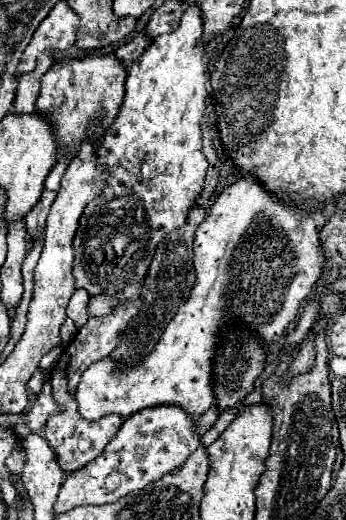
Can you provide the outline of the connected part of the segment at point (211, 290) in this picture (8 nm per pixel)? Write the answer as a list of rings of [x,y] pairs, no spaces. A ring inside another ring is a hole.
[[[250,176],[246,178],[238,178],[232,186],[228,186],[220,196],[218,200],[214,202],[214,206],[210,208],[206,220],[198,226],[196,230],[196,240],[194,240],[194,268],[196,268],[196,286],[192,288],[192,294],[188,298],[188,302],[184,306],[180,306],[180,310],[176,312],[176,316],[172,318],[172,322],[166,326],[160,342],[156,344],[156,350],[152,350],[152,354],[148,358],[144,358],[144,362],[140,362],[140,366],[136,366],[136,370],[128,370],[128,374],[116,374],[112,372],[112,364],[116,362],[108,362],[108,358],[92,364],[80,378],[80,384],[76,388],[76,402],[78,402],[78,412],[82,414],[82,418],[86,420],[100,420],[104,416],[110,416],[110,414],[118,414],[122,420],[134,416],[136,412],[148,408],[148,406],[180,406],[186,414],[190,416],[200,416],[204,414],[210,406],[212,406],[212,390],[208,390],[208,358],[212,356],[212,350],[216,348],[214,342],[216,338],[220,338],[220,330],[224,324],[228,324],[228,320],[242,320],[246,326],[250,326],[252,330],[256,330],[260,334],[260,338],[264,340],[266,346],[270,346],[274,340],[278,340],[286,330],[288,326],[294,322],[296,314],[300,312],[300,306],[304,304],[304,300],[314,292],[316,288],[316,282],[320,278],[320,246],[318,246],[318,228],[316,228],[316,222],[312,220],[312,216],[308,216],[306,212],[294,208],[292,204],[284,202],[284,200],[278,200],[278,198],[272,198],[272,194],[268,194],[268,190],[264,190],[262,186],[258,186],[258,182]]]

